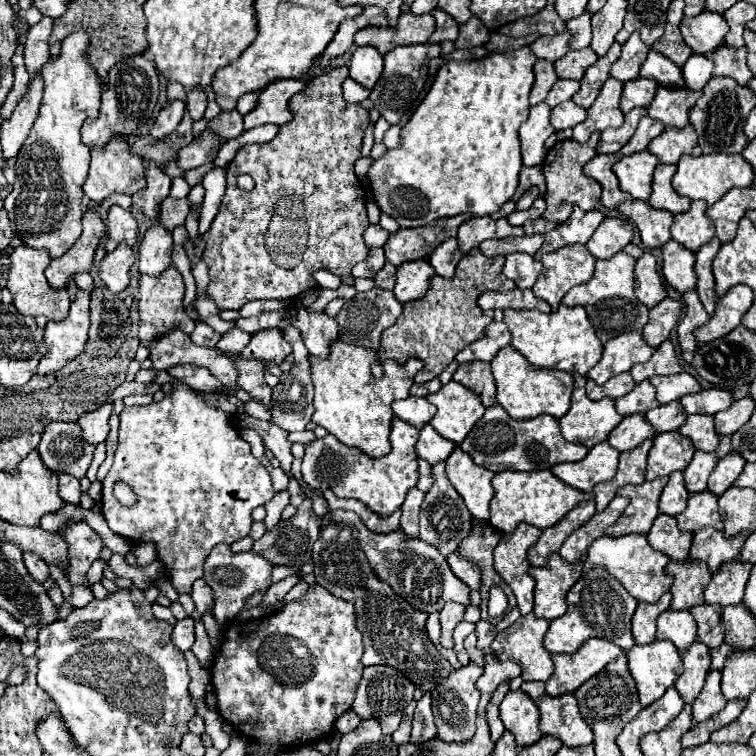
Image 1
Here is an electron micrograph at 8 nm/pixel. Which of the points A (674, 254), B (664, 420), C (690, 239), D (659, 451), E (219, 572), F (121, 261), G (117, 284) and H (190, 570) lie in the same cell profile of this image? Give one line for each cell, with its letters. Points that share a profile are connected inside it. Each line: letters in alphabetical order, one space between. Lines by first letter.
A
B
C
D
E
F G
H

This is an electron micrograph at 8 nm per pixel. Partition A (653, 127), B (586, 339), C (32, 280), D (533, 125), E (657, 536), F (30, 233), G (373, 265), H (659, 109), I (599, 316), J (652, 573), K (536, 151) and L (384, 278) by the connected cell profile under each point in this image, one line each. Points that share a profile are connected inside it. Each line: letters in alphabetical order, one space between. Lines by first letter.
A
B
C
D K
E
F
G
H
I
J
L

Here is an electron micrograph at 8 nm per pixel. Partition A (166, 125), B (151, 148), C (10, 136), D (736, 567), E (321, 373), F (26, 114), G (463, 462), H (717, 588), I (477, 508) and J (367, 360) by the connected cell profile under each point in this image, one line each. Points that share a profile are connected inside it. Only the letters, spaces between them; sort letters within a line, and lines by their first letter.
A
B
C F
D H
E J
G I

